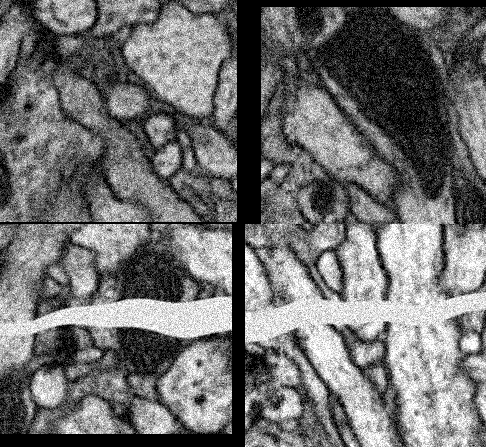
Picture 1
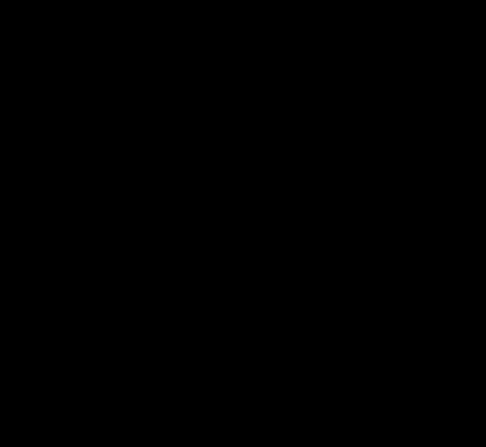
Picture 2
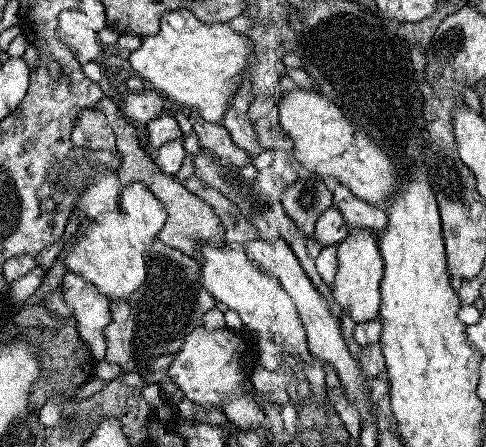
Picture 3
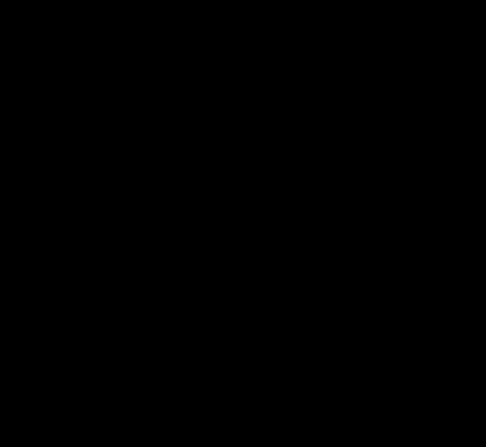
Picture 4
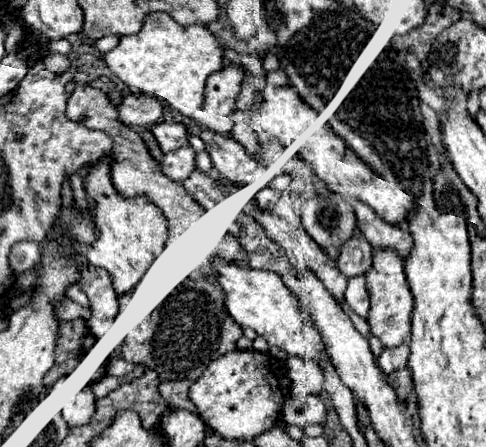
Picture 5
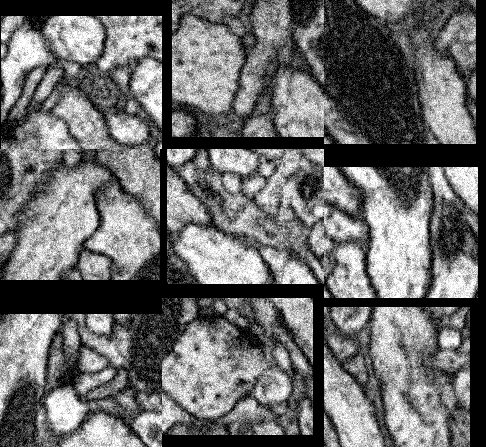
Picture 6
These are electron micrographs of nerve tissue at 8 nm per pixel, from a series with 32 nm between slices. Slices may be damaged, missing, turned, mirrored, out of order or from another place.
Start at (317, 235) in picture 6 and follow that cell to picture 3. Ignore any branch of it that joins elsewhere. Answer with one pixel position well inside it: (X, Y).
(331, 229)

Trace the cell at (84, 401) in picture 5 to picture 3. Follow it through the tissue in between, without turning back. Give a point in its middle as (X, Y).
(51, 414)

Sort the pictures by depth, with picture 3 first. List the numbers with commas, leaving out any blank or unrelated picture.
3, 5, 1, 6

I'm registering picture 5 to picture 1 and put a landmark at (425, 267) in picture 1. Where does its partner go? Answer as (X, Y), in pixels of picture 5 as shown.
(451, 287)

